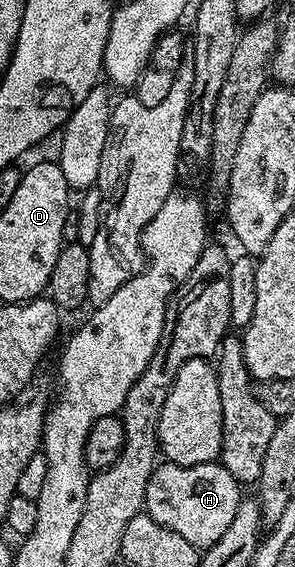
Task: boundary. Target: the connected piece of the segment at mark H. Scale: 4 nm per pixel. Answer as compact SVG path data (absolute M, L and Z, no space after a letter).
M167 462L157 463L146 482L144 495L144 512L154 518L166 530L174 530L174 534L182 534L186 542L190 542L198 550L214 546L230 522L234 522L234 514L242 499L242 486L219 462L202 466L178 466Z

